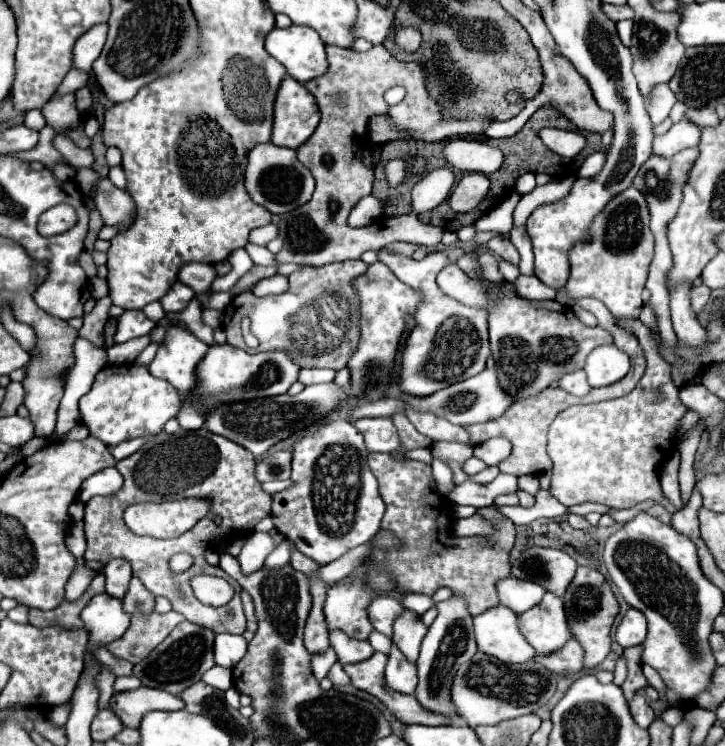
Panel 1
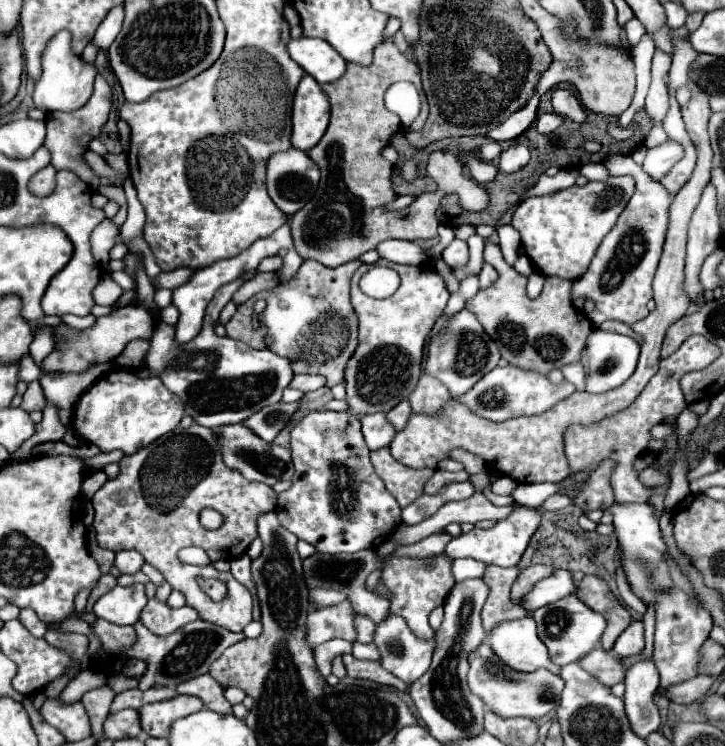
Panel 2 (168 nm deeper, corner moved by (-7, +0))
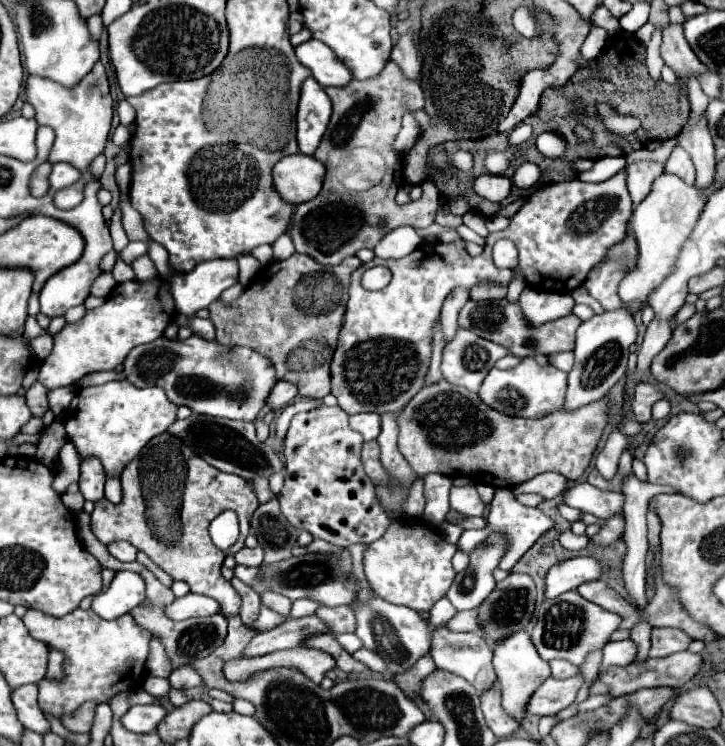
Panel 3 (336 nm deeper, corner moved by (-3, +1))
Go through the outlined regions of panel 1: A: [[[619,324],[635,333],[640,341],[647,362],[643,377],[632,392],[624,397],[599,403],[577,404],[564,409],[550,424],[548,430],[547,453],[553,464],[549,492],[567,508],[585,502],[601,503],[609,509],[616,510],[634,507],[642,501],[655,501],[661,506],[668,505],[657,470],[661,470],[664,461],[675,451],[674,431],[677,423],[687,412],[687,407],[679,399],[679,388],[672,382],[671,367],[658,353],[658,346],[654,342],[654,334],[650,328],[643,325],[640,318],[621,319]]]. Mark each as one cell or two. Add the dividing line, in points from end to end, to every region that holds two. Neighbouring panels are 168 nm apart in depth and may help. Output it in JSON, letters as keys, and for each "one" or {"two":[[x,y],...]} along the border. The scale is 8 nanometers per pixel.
{"A":"one"}

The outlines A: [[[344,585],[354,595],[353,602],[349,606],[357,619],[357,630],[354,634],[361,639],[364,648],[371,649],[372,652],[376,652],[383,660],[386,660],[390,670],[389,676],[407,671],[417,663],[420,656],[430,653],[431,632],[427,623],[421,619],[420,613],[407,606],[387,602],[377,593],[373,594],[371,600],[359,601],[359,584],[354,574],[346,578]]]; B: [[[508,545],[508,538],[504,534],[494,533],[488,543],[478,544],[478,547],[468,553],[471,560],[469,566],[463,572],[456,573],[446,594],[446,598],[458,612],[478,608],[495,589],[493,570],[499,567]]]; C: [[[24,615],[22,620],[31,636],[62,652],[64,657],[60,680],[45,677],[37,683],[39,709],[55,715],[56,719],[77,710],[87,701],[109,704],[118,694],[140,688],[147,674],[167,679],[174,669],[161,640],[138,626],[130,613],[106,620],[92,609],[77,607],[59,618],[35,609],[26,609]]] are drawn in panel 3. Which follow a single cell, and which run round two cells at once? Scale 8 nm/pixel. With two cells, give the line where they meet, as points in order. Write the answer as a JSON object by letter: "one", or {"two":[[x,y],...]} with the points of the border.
{"A":"one","B":"one","C":{"two":[[152,635],[149,643],[149,654],[145,662],[148,673]]}}

